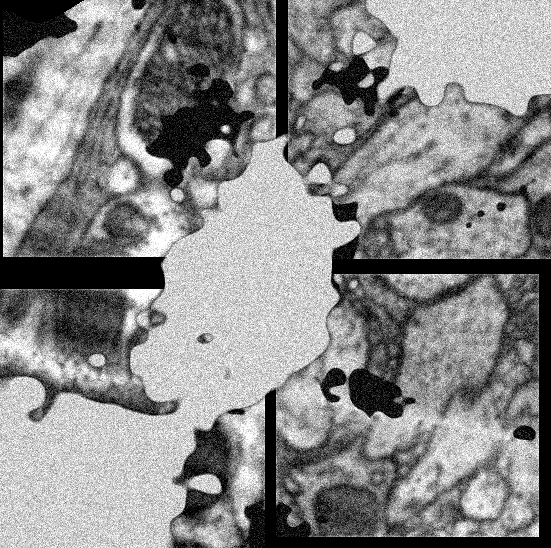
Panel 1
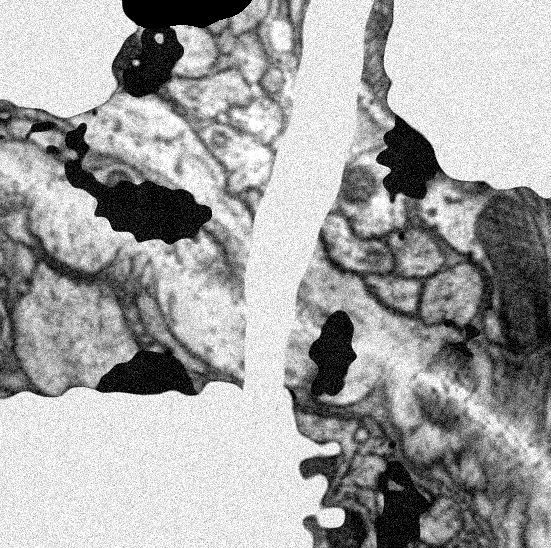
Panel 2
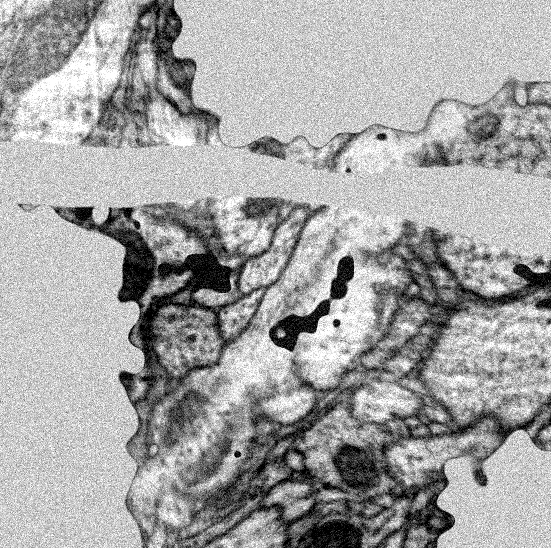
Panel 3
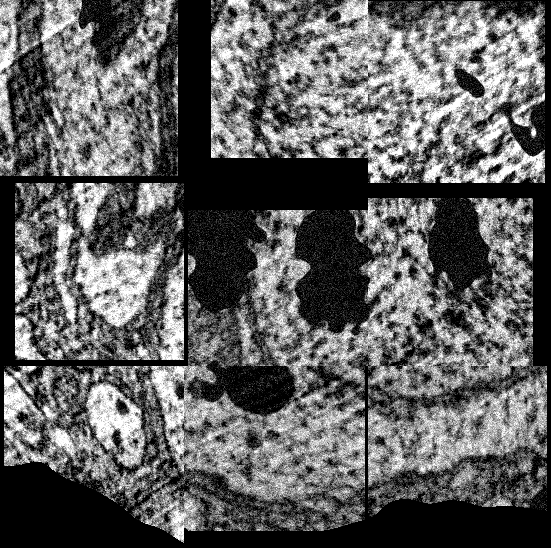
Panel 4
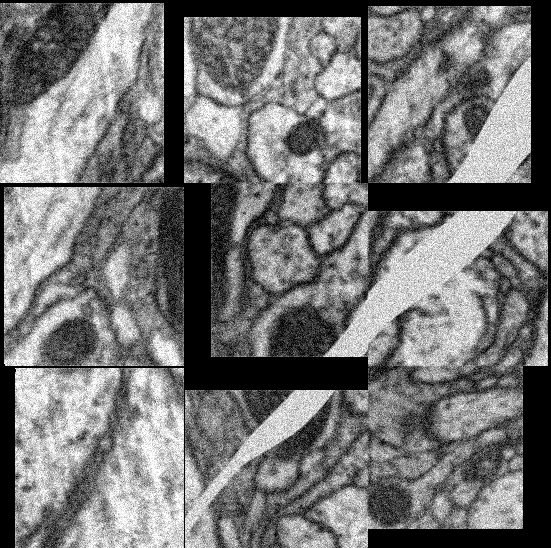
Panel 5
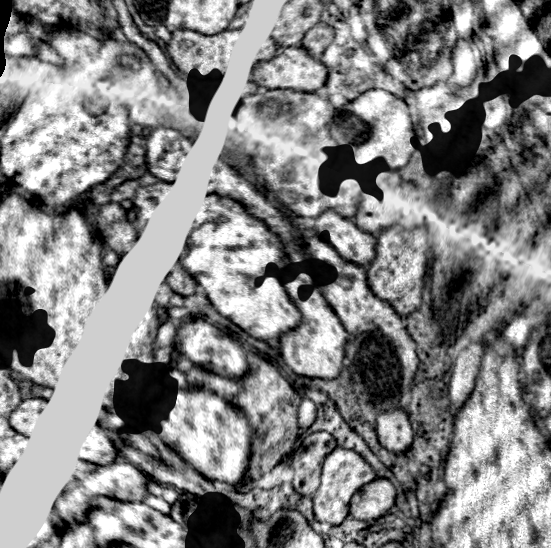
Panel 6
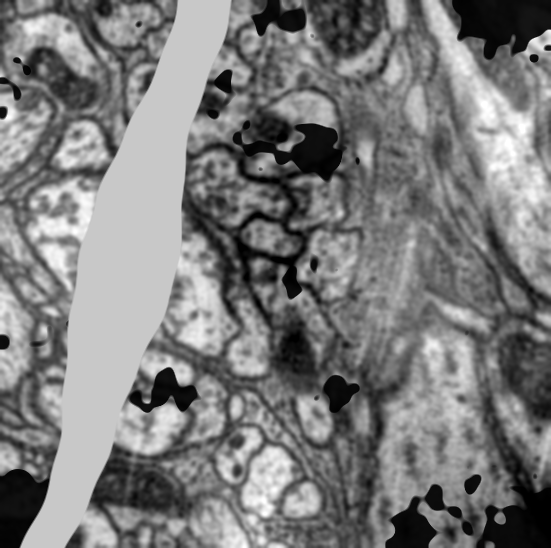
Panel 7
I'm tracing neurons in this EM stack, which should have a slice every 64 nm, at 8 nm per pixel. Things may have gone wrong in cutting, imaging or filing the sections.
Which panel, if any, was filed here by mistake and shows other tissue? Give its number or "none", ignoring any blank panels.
4

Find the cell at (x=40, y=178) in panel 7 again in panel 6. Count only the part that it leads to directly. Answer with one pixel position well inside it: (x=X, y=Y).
(x=124, y=192)

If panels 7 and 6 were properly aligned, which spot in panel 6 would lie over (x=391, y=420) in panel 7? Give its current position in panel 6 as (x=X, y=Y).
(x=459, y=421)

